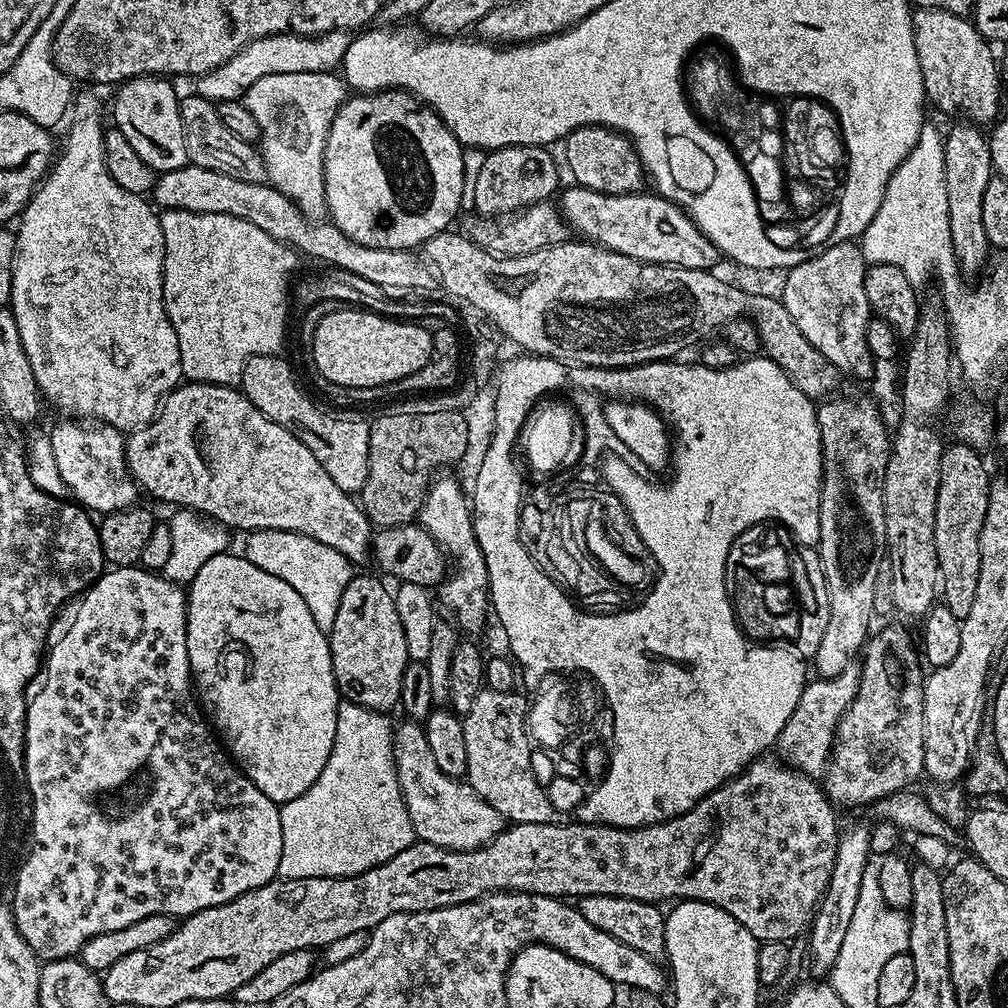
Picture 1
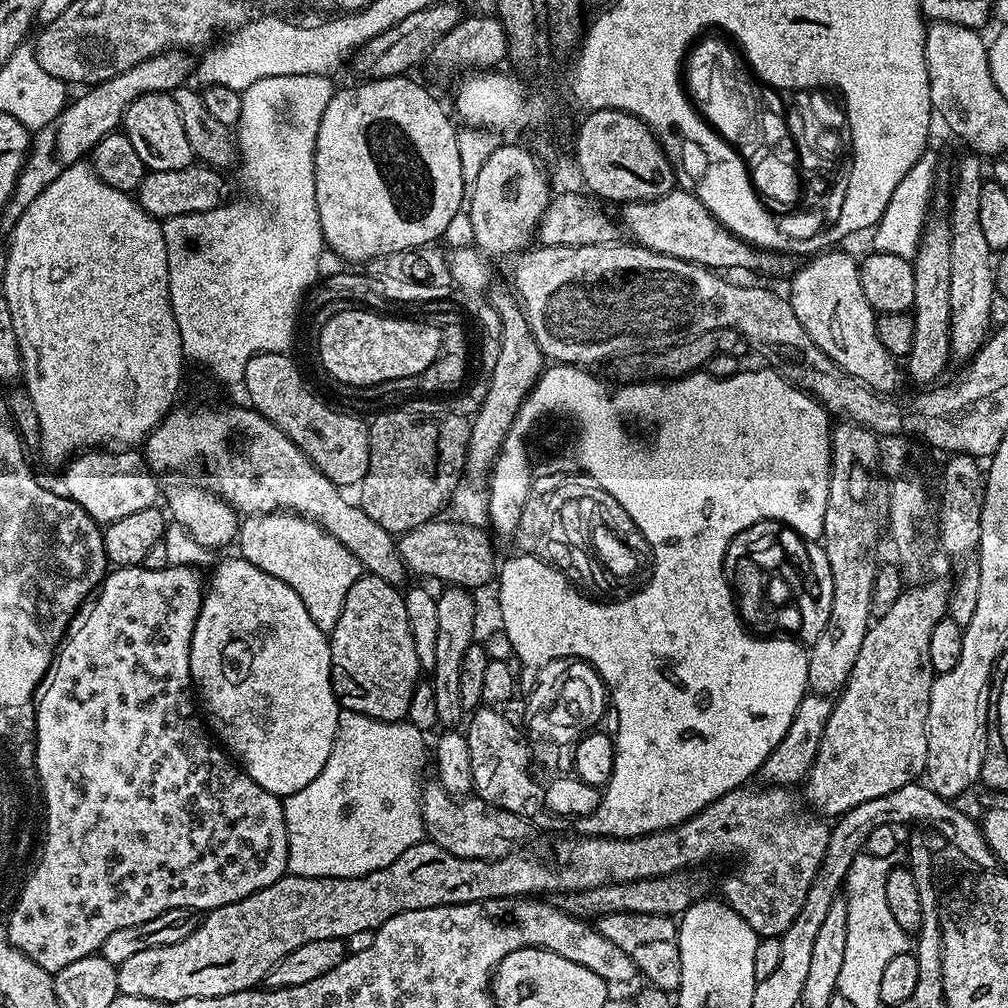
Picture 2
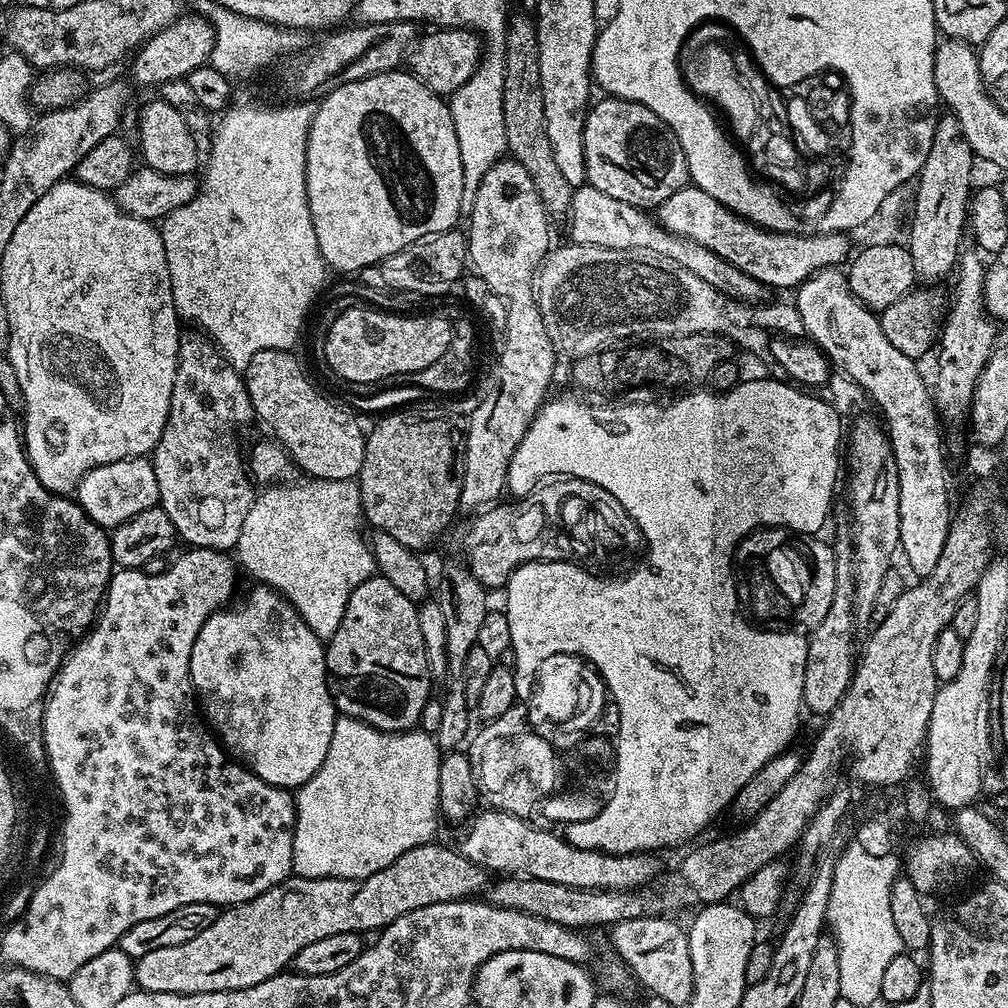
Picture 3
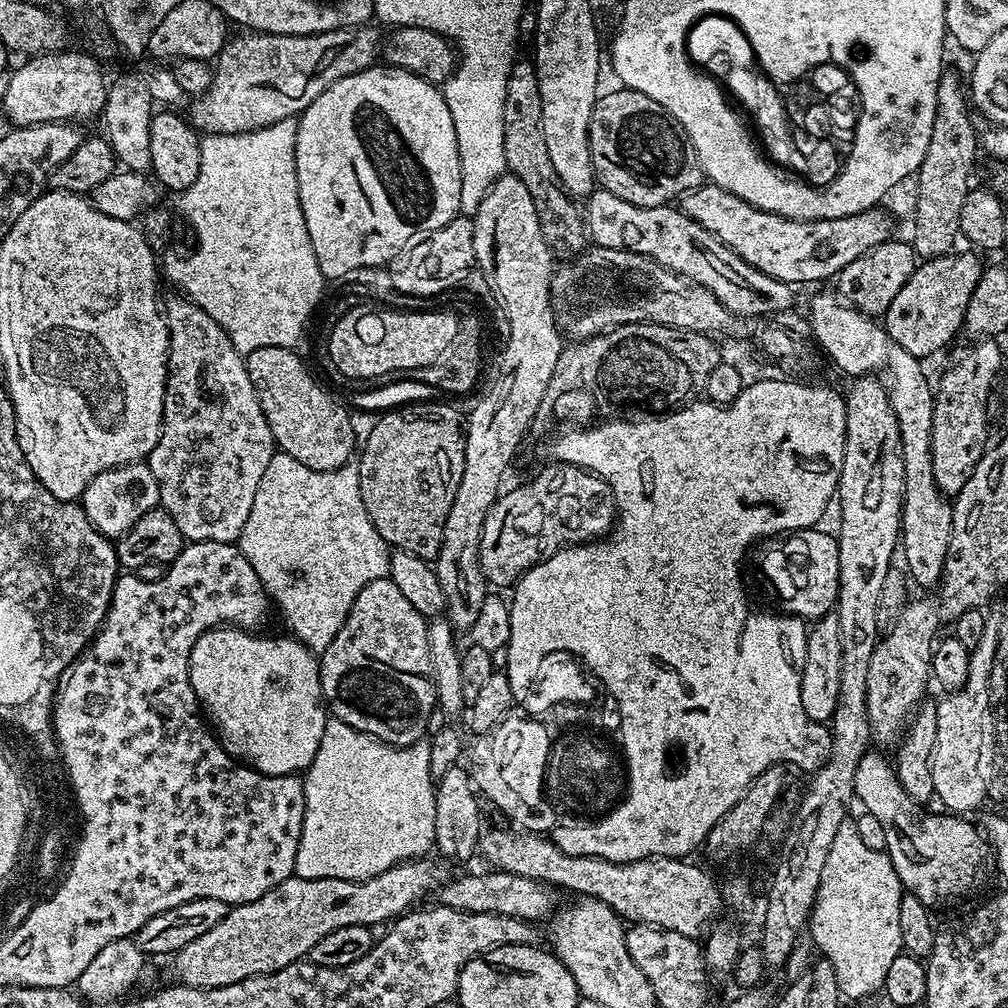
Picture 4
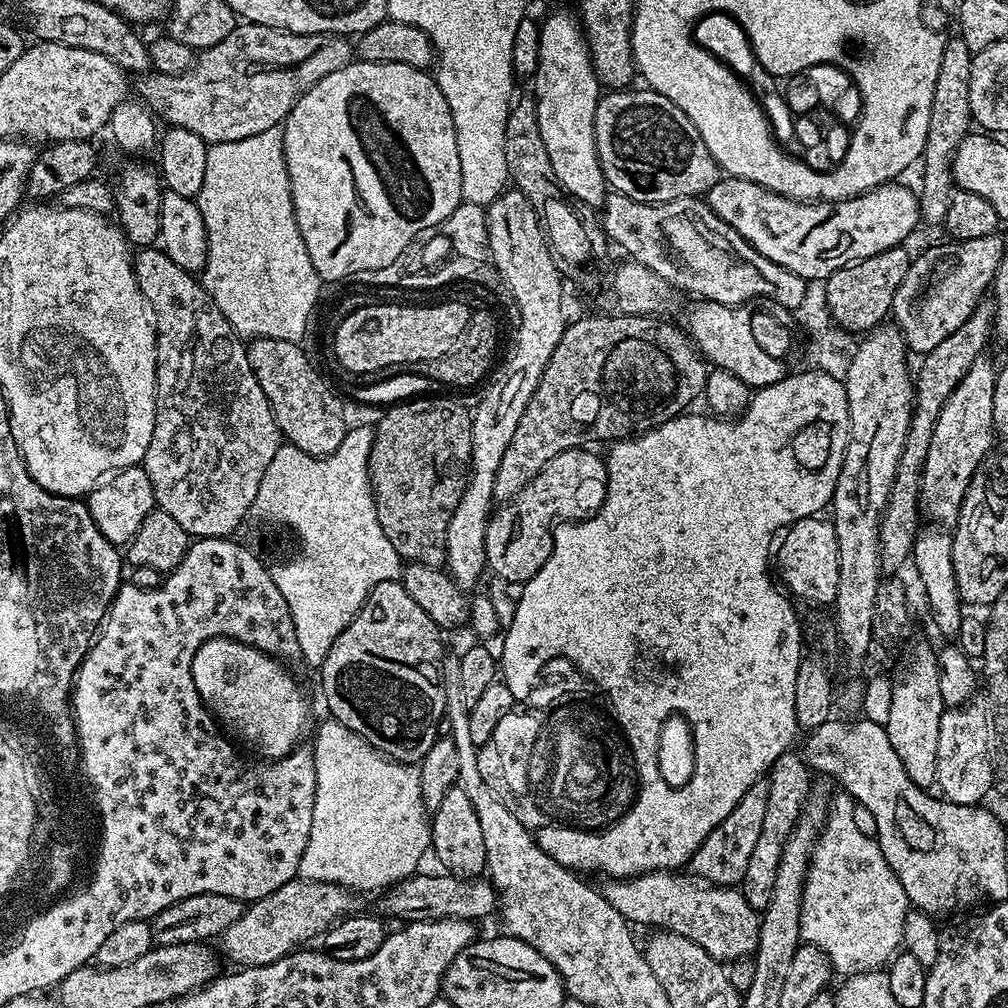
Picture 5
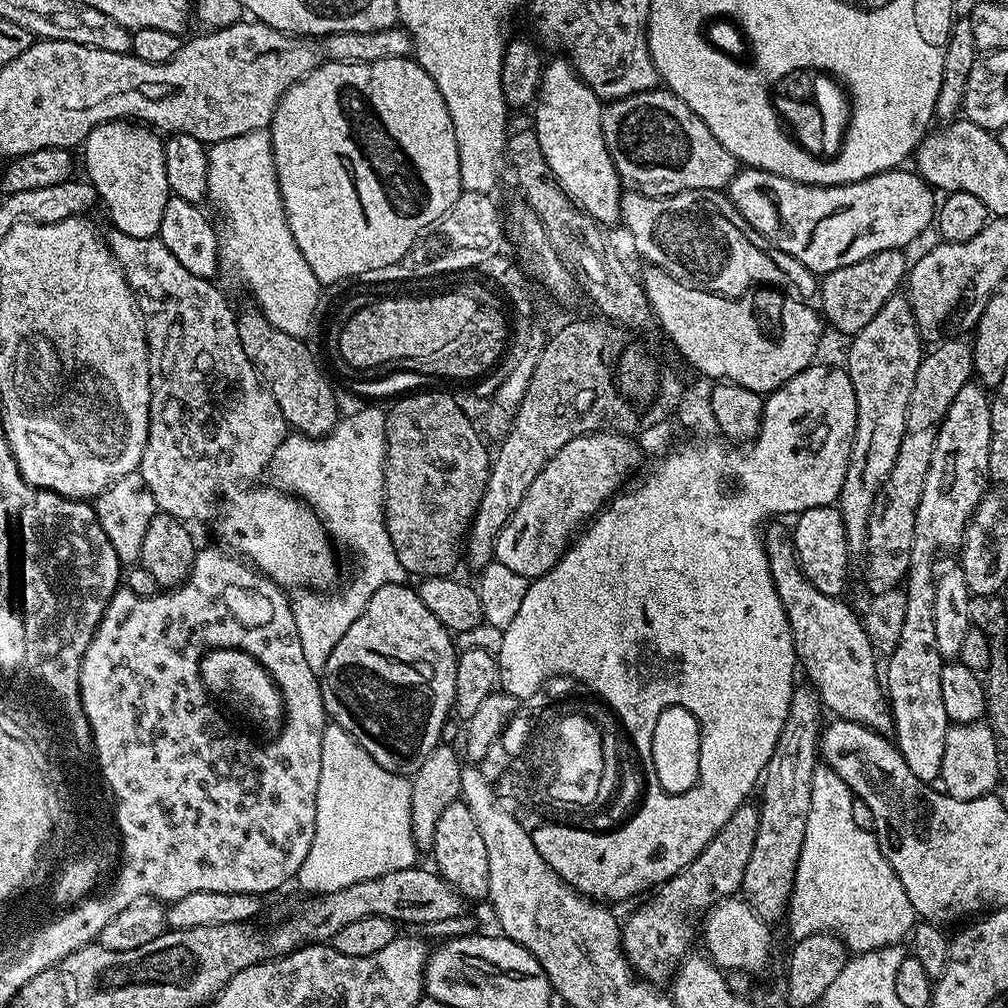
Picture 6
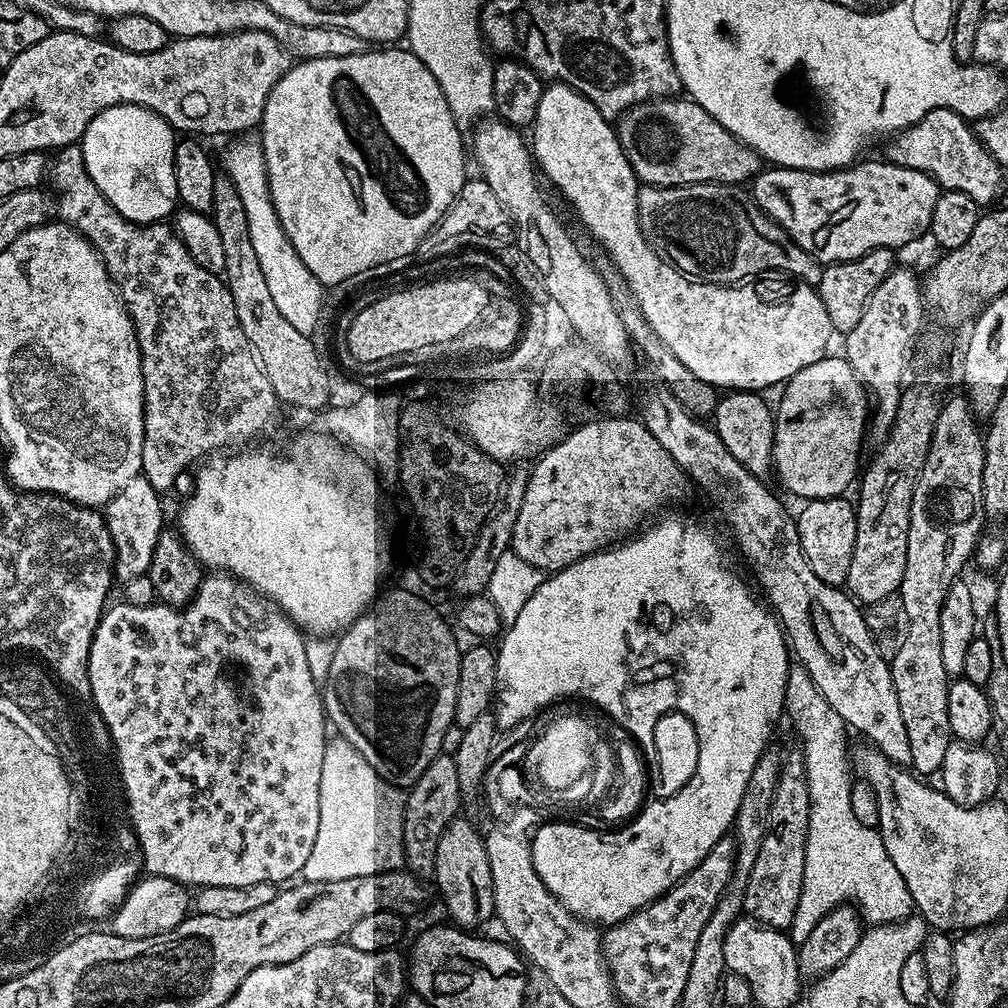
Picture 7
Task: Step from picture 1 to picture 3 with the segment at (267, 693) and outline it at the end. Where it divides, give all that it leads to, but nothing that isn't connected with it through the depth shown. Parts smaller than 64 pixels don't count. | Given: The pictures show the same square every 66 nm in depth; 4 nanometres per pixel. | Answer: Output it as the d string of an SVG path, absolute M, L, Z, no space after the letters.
M263 586L252 587L256 588L249 590L248 597L241 604L233 603L231 606L225 606L210 618L206 618L202 630L198 630L198 638L194 642L194 650L190 654L190 678L193 688L196 689L199 711L228 755L243 764L249 772L262 778L267 784L289 790L299 790L306 781L314 778L318 766L322 766L322 762L326 762L326 750L330 750L330 737L334 734L334 722L338 715L336 703L332 700L332 691L328 689L329 674L324 661L326 644L325 641L318 639L314 630L310 630L310 626L306 626L306 622L302 622L302 618L279 592Z

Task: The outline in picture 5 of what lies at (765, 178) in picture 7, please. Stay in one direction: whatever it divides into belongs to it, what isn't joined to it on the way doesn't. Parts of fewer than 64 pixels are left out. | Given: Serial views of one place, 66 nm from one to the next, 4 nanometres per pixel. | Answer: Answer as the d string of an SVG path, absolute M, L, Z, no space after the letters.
M725 175L706 193L708 205L718 214L718 218L725 220L758 254L770 258L778 266L798 274L804 281L812 279L827 280L834 270L842 270L842 266L853 264L856 260L870 258L882 250L899 248L904 239L915 228L921 227L920 197L912 192L904 182L889 182L855 196L849 200L828 202L801 202L791 200L768 188L758 186L749 180L737 176Z

